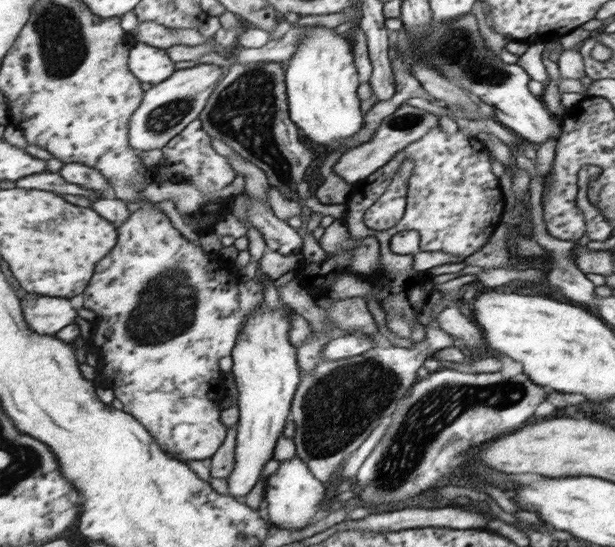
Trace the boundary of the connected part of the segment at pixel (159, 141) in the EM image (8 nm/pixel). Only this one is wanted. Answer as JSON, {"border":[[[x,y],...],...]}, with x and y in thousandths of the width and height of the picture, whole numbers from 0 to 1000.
{"border":[[[327,117],[315,124],[289,128],[273,148],[250,154],[234,172],[234,186],[228,197],[218,205],[211,225],[211,263],[228,280],[270,271],[280,252],[286,252],[306,234],[306,227],[325,216],[325,208],[341,186],[345,168],[361,146],[361,135],[364,124],[351,117]]]}

